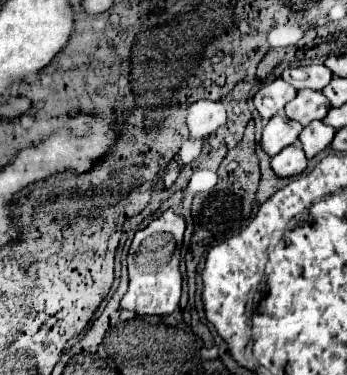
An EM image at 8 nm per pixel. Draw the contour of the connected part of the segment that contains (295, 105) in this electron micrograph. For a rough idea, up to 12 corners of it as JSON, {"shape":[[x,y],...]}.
{"shape":[[301,89],[285,113],[301,125],[331,109],[321,91]]}

